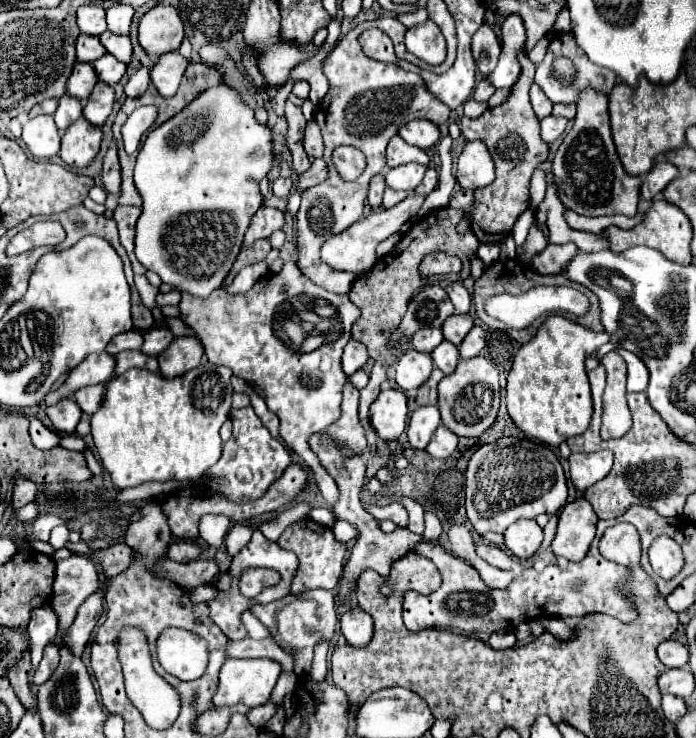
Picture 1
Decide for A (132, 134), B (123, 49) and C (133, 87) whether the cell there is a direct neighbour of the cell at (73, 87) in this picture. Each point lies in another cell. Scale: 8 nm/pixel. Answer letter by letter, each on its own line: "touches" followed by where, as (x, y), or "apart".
A: apart
B: apart
C: apart

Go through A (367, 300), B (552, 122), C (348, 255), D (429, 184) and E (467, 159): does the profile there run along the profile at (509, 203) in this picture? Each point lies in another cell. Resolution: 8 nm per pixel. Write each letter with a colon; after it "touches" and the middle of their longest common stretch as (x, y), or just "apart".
A: touches (476, 237)
B: touches (540, 134)
C: apart
D: apart
E: touches (491, 159)

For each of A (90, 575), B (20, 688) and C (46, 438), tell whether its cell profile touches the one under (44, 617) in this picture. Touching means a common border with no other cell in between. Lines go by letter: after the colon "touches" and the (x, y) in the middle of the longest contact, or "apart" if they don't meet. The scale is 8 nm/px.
A: touches (55, 617)
B: touches (30, 661)
C: apart

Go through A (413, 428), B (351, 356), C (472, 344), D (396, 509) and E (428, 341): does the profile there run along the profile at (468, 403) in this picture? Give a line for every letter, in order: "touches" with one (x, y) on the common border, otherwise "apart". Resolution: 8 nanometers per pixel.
A: touches (439, 414)
B: apart
C: touches (470, 357)
D: apart
E: apart

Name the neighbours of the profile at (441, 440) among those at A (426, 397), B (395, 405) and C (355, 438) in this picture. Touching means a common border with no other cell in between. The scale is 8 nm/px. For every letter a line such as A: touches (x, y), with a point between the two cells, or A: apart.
A: apart
B: apart
C: apart

